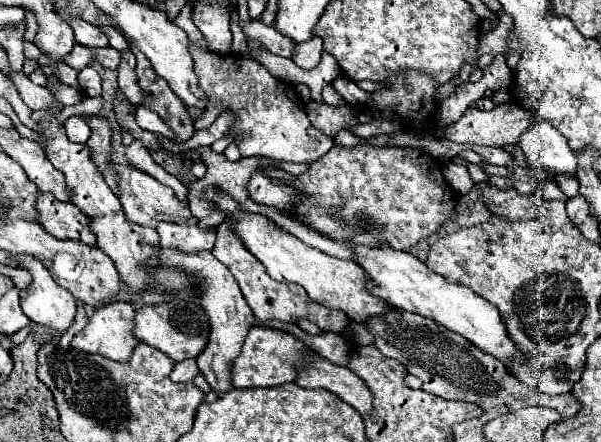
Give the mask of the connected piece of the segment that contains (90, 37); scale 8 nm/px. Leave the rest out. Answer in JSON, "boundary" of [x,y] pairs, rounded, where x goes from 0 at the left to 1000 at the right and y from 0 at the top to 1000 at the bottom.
{"boundary":[[[115,36],[111,54],[121,63],[125,72],[125,90],[138,104],[151,104],[151,109],[168,109],[168,104],[181,104],[178,95],[178,81],[155,54],[135,45],[135,41],[125,41],[125,36]]]}

